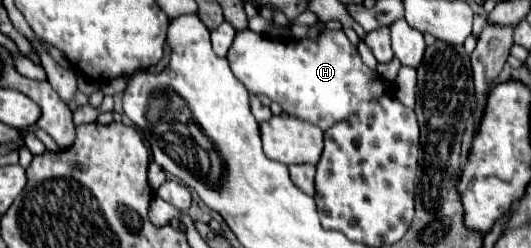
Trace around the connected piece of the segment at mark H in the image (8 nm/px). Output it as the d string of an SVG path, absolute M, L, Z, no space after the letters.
M251 29L239 31L229 53L227 61L231 65L233 75L253 93L253 95L267 95L271 101L279 103L281 109L297 117L301 121L307 121L311 125L317 125L319 129L327 131L339 121L347 121L353 115L357 115L359 105L365 101L377 101L389 93L387 81L373 69L369 69L357 51L357 47L347 39L347 35L339 31L325 31L315 39L269 39L265 35L253 33Z

